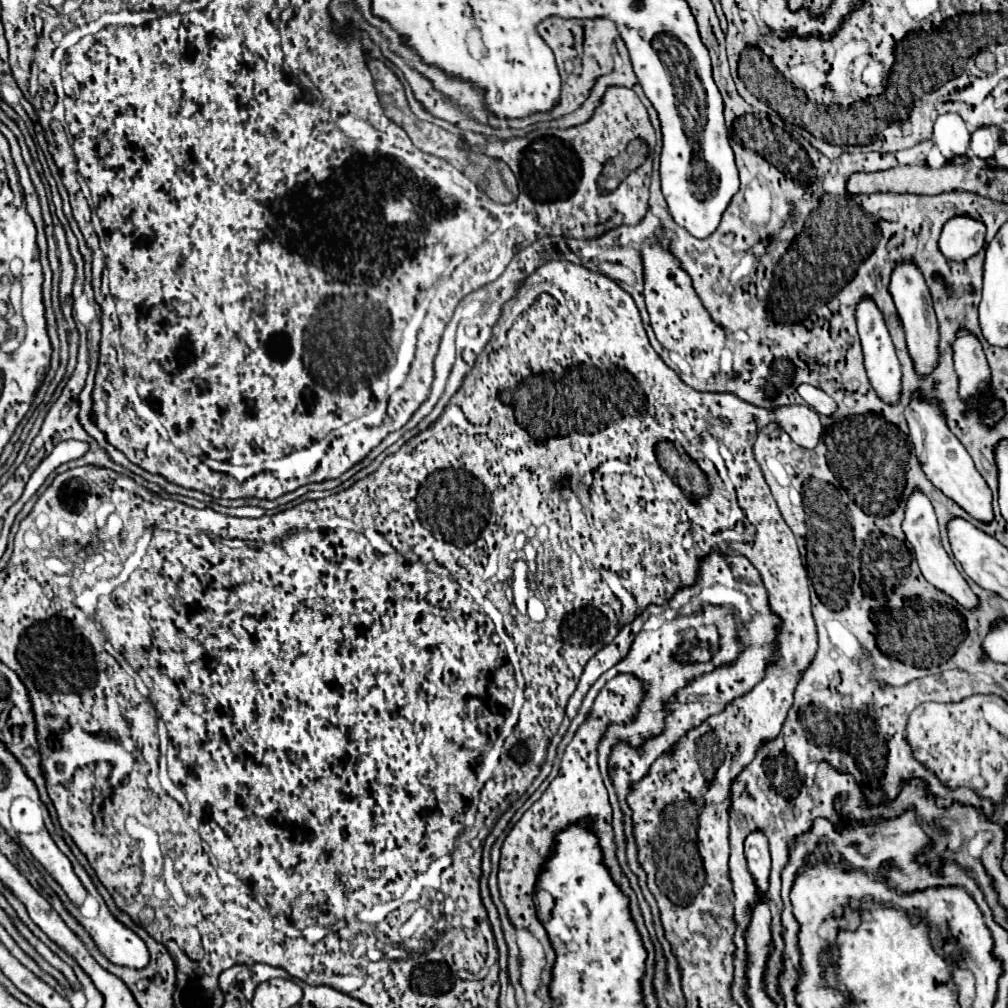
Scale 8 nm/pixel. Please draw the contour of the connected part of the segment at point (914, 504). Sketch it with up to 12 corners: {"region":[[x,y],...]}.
{"region":[[916,489],[902,521],[928,583],[974,609],[946,555],[930,499]]}

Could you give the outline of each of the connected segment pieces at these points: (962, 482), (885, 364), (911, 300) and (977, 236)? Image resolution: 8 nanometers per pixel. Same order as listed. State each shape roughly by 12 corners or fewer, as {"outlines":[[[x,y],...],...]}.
{"outlines":[[[938,399],[904,411],[926,477],[978,521],[992,493]],[[864,295],[856,325],[878,397],[900,397],[900,363],[874,299]],[[892,269],[888,291],[916,371],[938,365],[938,323],[924,275]],[[970,215],[948,219],[940,251],[952,261],[976,255],[986,227]]]}

